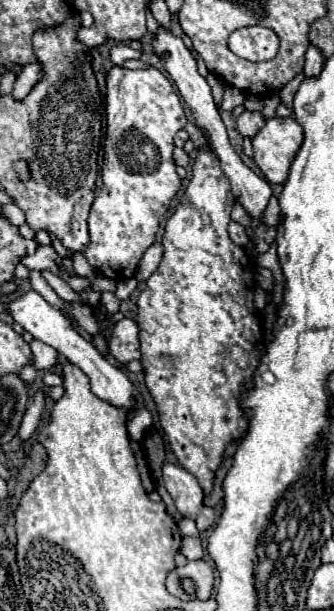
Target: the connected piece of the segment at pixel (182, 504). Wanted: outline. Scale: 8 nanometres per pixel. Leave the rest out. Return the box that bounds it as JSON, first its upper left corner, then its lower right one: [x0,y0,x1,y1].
[163,463,203,519]

